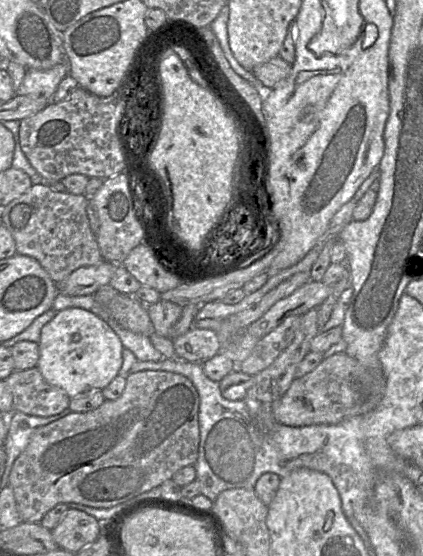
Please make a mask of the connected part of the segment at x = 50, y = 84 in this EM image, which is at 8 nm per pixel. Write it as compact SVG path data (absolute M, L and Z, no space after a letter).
M66 61L58 63L50 69L29 68L26 70L17 95L44 97L50 103L60 81L68 73Z

